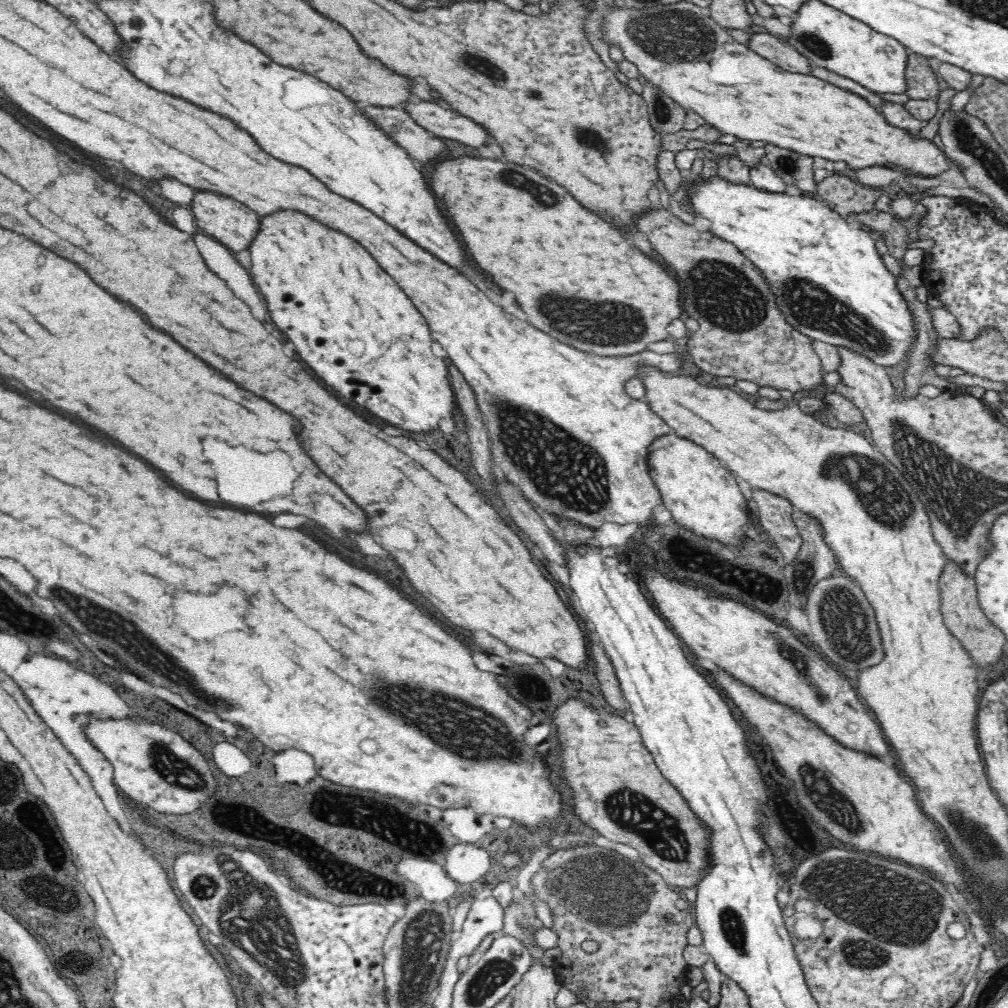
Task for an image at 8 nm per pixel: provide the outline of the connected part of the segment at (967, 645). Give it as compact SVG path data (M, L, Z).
M953 562L948 564L946 574L941 576L941 613L948 630L960 639L964 648L970 653L973 661L984 668L984 673L996 667L1005 656L1006 638L999 628L986 618L978 600L975 579L967 577Z

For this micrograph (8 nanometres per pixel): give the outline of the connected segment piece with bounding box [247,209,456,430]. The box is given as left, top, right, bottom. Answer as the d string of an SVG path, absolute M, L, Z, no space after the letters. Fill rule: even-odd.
M278 209L265 215L259 215L259 227L255 231L254 238L247 246L251 256L249 273L252 275L252 282L266 299L268 311L274 320L274 324L282 330L282 334L294 346L295 352L306 361L306 364L312 366L318 378L321 378L326 385L336 390L342 397L358 402L372 414L388 420L392 424L402 426L403 430L434 430L442 418L454 417L453 411L456 407L453 402L454 391L450 387L450 380L447 373L447 365L442 358L434 355L432 344L434 344L433 334L430 331L430 325L426 317L414 306L409 295L404 294L405 290L380 266L380 263L366 249L361 242L356 241L354 237L336 230L316 217L296 209Z

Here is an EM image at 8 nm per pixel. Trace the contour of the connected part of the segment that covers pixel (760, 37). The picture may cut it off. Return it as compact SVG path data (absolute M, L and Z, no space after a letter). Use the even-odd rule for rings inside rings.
M752 34L748 44L751 50L770 59L784 70L798 74L812 74L810 59L797 52L790 45L784 44L782 38L767 34Z

